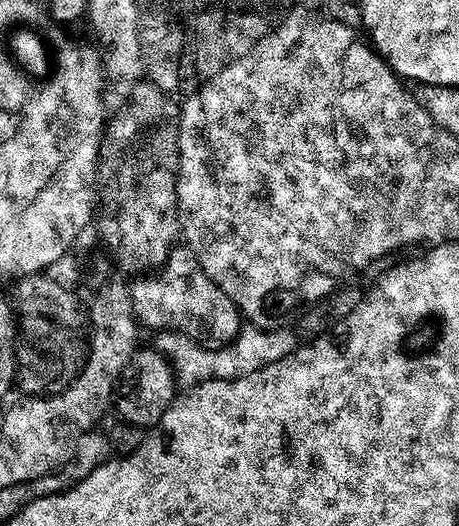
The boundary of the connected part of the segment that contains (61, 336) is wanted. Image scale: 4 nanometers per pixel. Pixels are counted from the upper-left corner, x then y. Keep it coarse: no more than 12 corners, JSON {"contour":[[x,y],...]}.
{"contour":[[46,319],[21,322],[16,385],[57,397],[78,380],[74,341]]}

